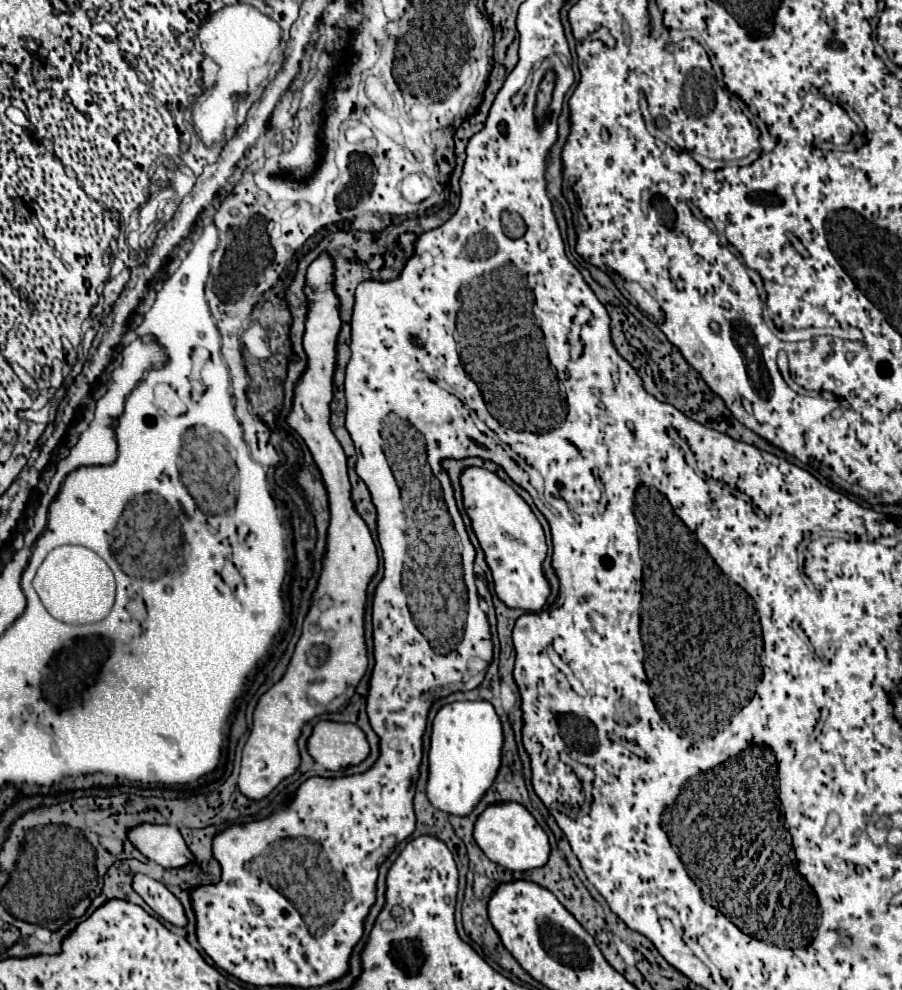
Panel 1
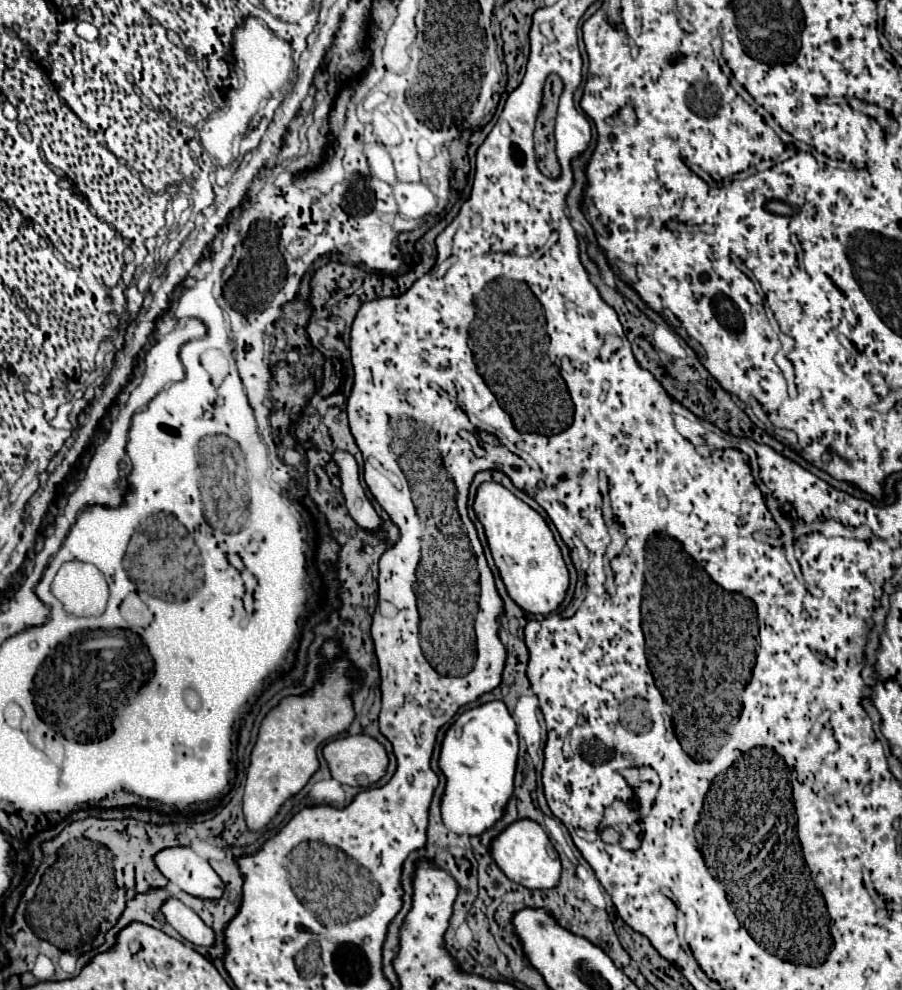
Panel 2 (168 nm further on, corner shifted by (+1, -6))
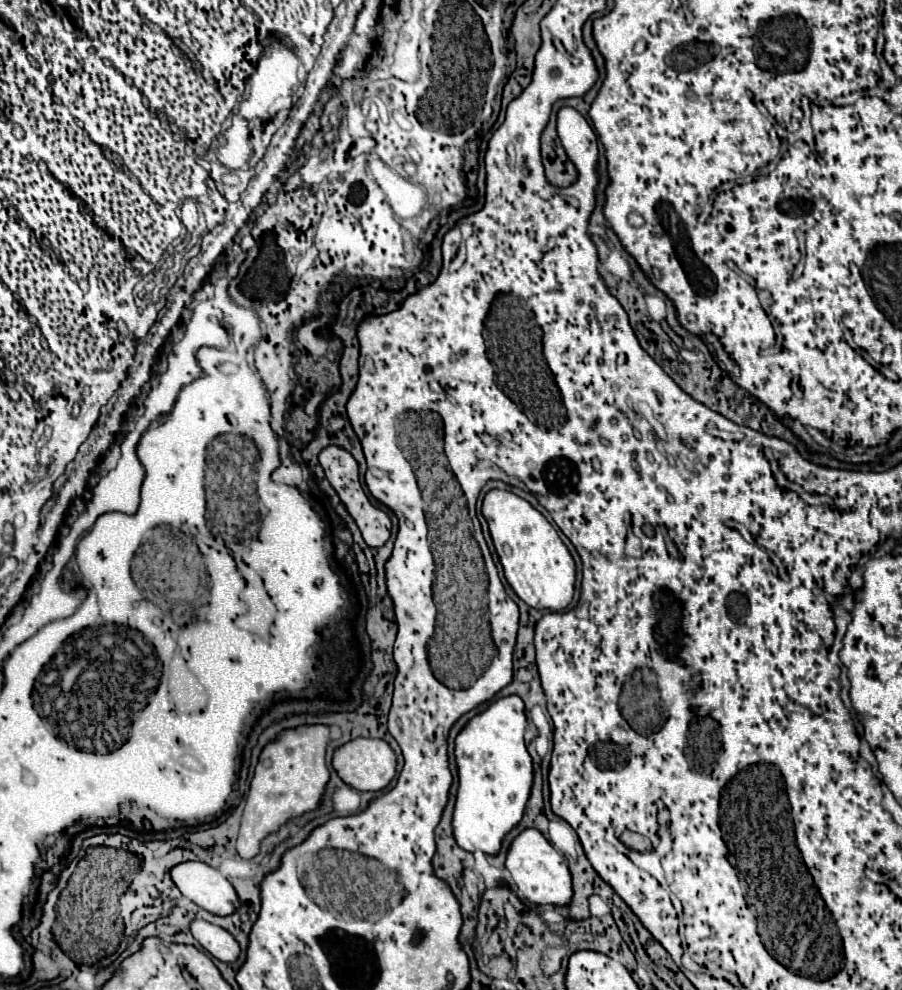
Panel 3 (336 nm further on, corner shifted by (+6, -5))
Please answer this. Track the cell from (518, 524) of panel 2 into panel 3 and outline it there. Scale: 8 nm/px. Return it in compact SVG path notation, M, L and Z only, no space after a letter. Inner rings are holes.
M490 490L482 504L494 548L512 590L536 610L564 610L574 596L576 564L554 526L530 502L508 490Z

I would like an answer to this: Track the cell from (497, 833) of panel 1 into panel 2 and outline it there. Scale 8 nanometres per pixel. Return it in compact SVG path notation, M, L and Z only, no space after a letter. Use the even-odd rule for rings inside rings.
M519 819L505 827L491 843L489 853L495 859L497 867L515 883L521 883L527 889L549 889L555 887L561 873L561 861L557 851L553 849L547 833L539 823L531 819Z

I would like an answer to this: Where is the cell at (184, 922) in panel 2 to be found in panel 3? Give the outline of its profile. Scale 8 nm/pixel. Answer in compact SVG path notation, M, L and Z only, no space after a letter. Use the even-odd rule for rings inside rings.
M194 920L192 922L192 934L194 938L202 944L204 950L208 950L214 958L222 962L236 962L240 956L240 946L236 938L222 930L220 926L214 926L204 920Z

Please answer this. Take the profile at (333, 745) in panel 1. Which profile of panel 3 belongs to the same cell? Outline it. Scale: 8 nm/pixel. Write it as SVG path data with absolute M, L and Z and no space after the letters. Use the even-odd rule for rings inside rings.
M356 738L356 740L350 740L348 744L340 746L334 752L332 766L338 772L338 776L346 784L350 784L352 788L356 788L360 792L366 792L366 790L376 792L376 790L384 790L392 782L392 778L396 774L396 754L390 748L390 744L384 742L384 740Z

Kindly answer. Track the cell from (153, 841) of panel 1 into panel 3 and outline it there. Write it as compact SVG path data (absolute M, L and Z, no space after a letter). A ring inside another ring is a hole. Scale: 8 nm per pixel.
M184 862L174 866L172 880L186 898L206 912L216 916L238 912L238 894L234 886L216 868L204 862Z

